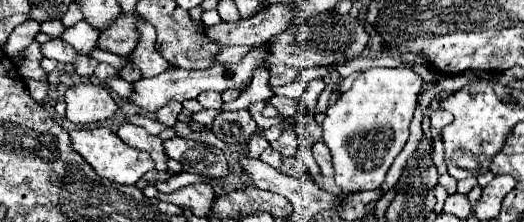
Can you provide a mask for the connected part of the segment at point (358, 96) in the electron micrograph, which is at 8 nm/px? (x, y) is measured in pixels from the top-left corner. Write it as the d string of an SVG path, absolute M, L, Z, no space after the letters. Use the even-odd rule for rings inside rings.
M373 67L363 71L353 81L351 89L327 109L323 121L323 143L333 155L335 183L341 189L341 195L337 195L339 199L343 199L347 193L361 193L367 189L379 189L383 185L393 159L401 153L405 141L409 139L409 125L417 107L417 93L421 91L421 83L421 77L407 67Z

